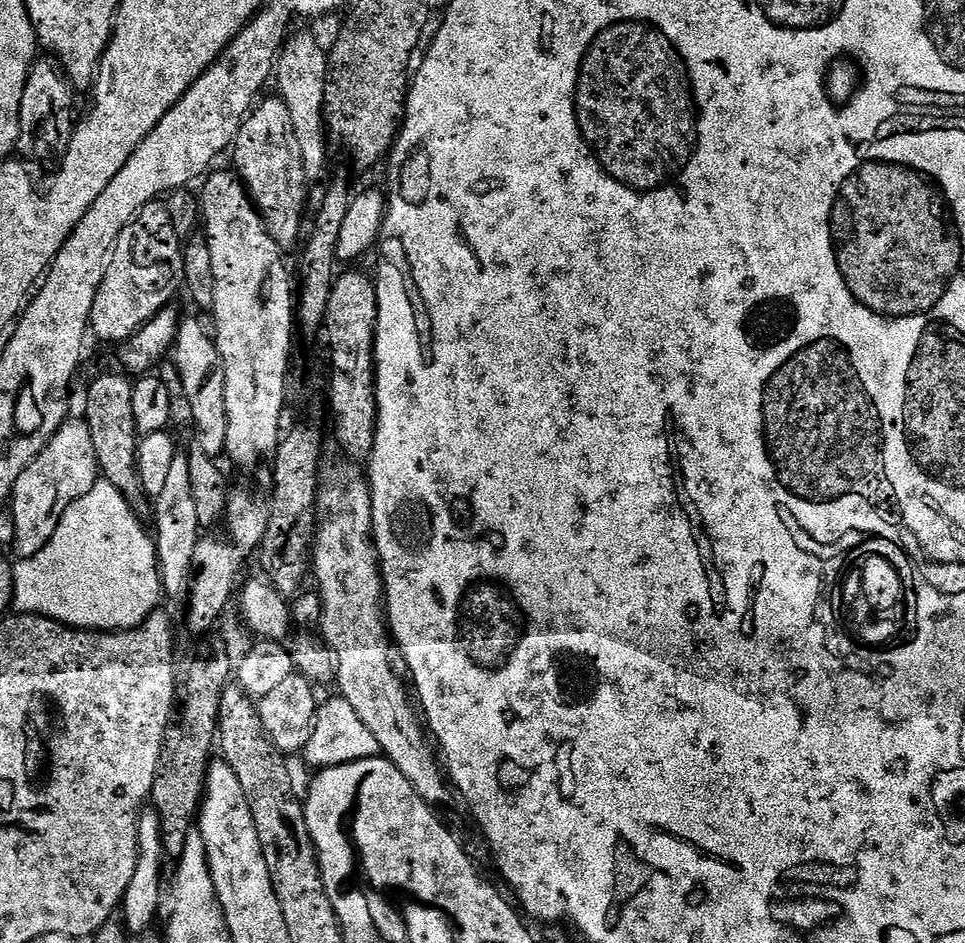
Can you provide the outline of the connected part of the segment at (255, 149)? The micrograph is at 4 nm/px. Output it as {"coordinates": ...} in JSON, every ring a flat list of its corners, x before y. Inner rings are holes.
{"coordinates":[[279,98,263,100,244,119,236,135,234,153,240,167,239,179,246,185,247,195,262,217,270,238,274,238,281,249,289,250,300,236,300,219,306,205,306,198,300,195,300,167,304,165,302,146,298,146,298,134,294,134,294,122,290,122,286,102]]}

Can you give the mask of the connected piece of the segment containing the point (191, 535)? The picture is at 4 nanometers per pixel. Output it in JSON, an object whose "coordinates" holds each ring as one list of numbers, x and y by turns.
{"coordinates":[[177,457,168,474,164,490,157,495,156,502,156,528,158,534,154,540,156,546,157,564,160,567,161,589,168,597,183,599,191,591,191,579,194,575,195,564,193,562,194,550,200,539,202,529,198,522,198,508,194,502,193,491,191,490,191,476,189,472,189,462,187,457]]}

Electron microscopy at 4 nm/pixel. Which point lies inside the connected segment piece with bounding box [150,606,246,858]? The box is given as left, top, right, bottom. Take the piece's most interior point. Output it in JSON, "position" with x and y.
{"position":[178,791]}

